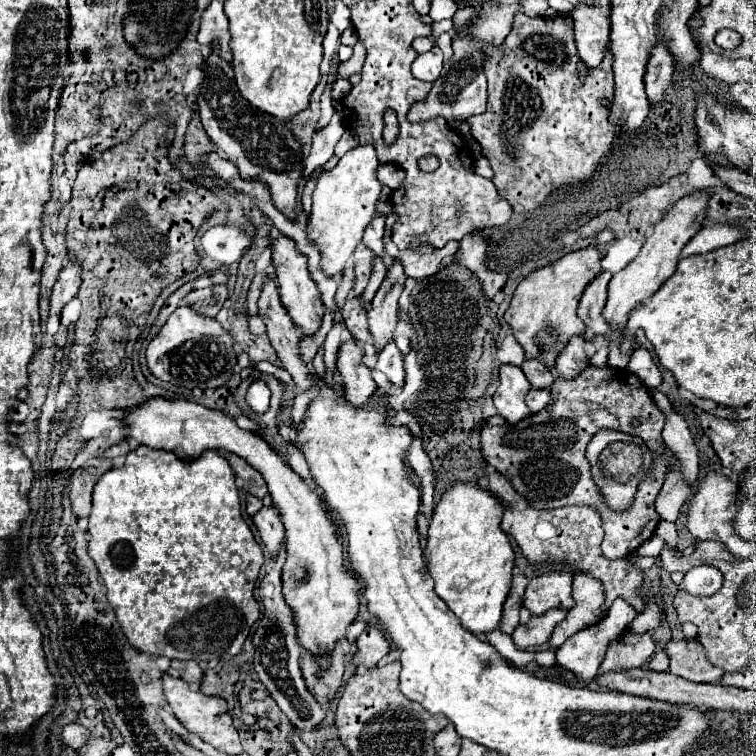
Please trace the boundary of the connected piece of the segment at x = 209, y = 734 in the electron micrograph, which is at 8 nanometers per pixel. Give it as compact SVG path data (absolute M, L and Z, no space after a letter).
M164 675L162 679L164 683L164 695L176 715L176 719L194 735L198 735L202 741L210 743L214 749L222 751L222 753L228 753L228 755L238 755L242 753L242 745L240 745L240 739L238 739L238 733L232 725L232 717L226 715L228 707L226 707L226 701L220 699L220 697L208 697L200 691L192 691L192 687L182 681L182 679L174 679L172 675Z

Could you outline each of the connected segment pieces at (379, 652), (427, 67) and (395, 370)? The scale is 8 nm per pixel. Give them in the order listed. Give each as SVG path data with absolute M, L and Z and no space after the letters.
M368 627L360 637L358 637L358 653L354 655L354 665L370 669L382 661L382 657L390 651L390 643L386 641L384 633L378 627Z
M432 47L428 53L422 53L412 63L412 75L416 75L420 81L434 83L442 71L442 51L438 47Z
M386 345L380 355L378 355L378 363L376 363L376 369L386 373L386 377L390 379L390 383L396 387L396 389L402 389L404 385L404 355L398 351L396 345Z

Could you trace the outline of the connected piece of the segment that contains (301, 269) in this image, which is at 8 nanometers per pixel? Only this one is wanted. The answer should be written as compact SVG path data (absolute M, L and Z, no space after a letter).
M290 237L272 239L270 251L272 251L272 263L276 267L276 275L278 275L278 283L280 283L280 297L282 297L282 303L284 303L288 315L292 317L296 327L304 333L304 337L314 337L322 325L324 305L320 301L320 291L318 291L316 283L310 279L306 257L296 253L296 245Z

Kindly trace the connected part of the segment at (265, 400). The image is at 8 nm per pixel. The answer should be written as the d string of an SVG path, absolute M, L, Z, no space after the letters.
M256 381L248 387L246 393L246 401L252 407L252 411L256 413L266 413L270 407L270 389L266 387L264 381Z

